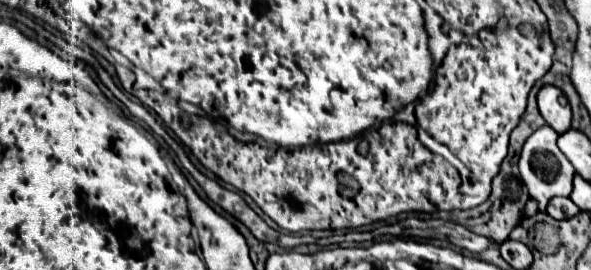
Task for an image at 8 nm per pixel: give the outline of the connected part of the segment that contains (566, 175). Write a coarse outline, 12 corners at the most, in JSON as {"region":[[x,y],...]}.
{"region":[[551,126],[525,140],[521,180],[541,212],[569,196],[575,168]]}

